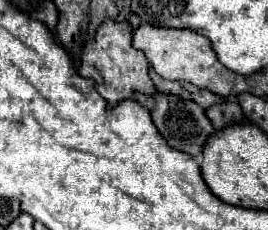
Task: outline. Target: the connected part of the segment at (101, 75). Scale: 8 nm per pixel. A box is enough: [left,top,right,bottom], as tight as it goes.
[78,18,154,106]

